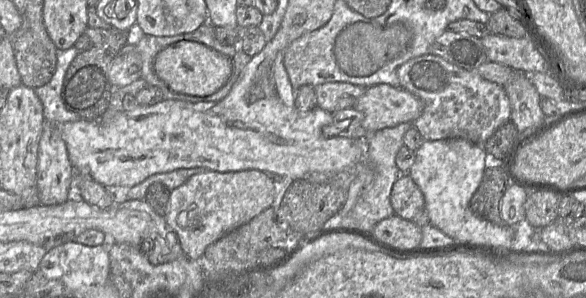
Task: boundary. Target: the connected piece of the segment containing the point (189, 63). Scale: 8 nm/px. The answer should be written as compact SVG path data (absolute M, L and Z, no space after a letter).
M193 41L169 45L155 58L155 72L176 93L190 96L209 96L220 90L233 72L232 59L212 48Z

